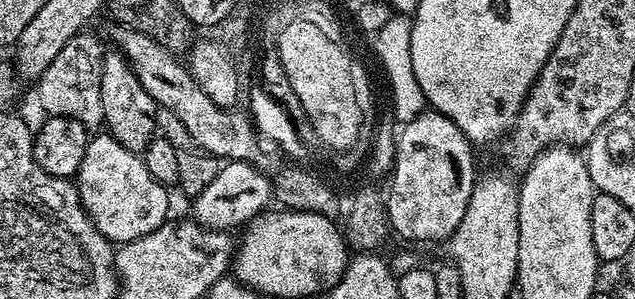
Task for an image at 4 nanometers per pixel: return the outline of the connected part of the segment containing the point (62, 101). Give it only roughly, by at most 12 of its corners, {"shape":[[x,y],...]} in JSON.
{"shape":[[72,36],[38,79],[50,116],[103,125],[104,45]]}

